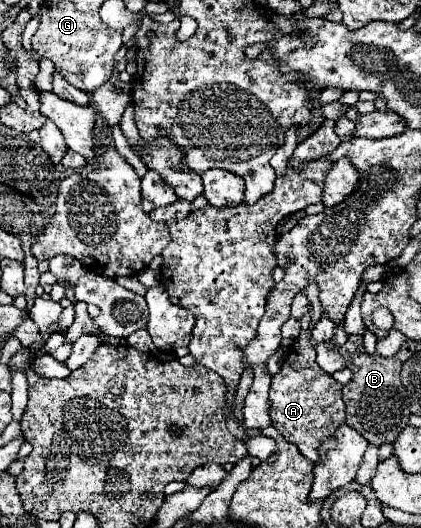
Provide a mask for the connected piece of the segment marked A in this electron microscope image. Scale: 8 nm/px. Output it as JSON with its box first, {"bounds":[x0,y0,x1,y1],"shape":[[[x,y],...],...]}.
{"bounds":[269,309,345,462],"shape":[[[311,309],[304,314],[300,322],[301,336],[289,346],[281,370],[273,376],[269,390],[269,414],[271,424],[279,430],[279,434],[287,442],[295,444],[305,458],[317,462],[319,444],[333,436],[337,426],[345,422],[345,404],[341,400],[343,386],[315,362],[315,344],[308,332],[311,314]]]}

